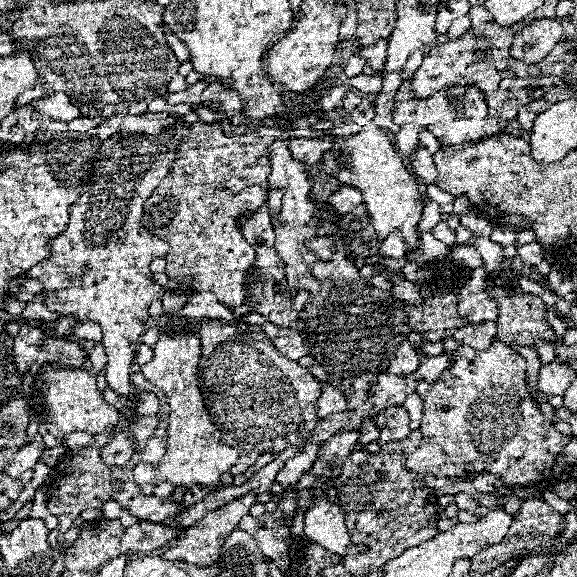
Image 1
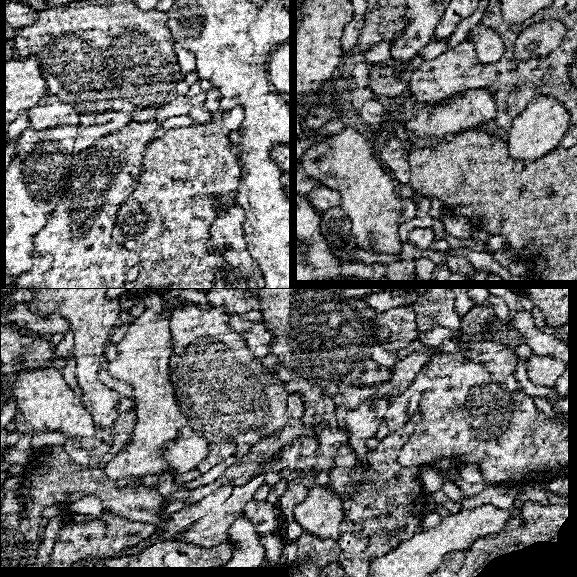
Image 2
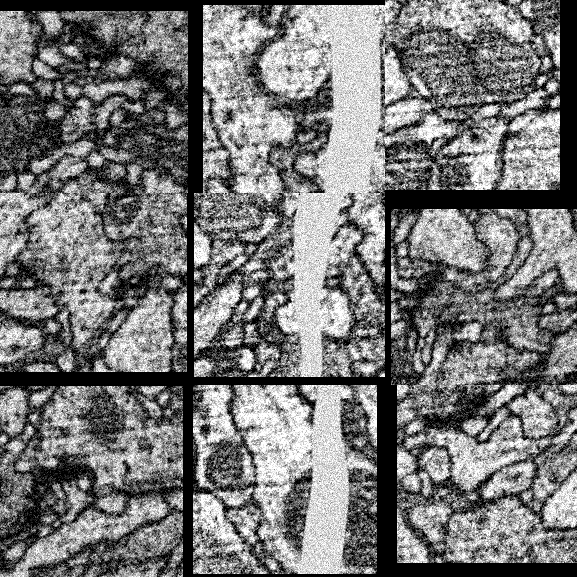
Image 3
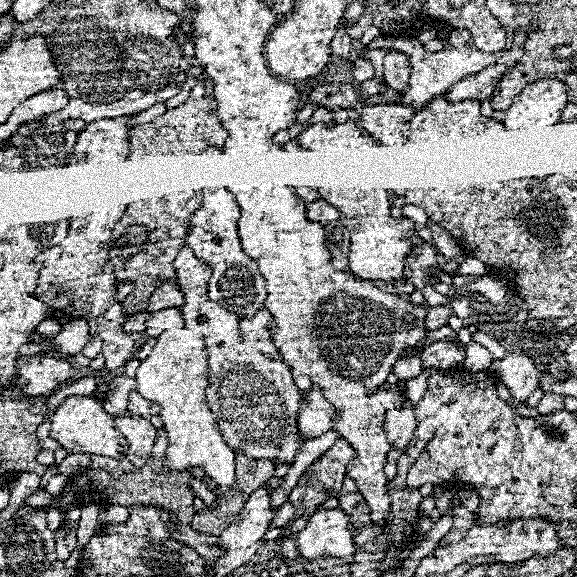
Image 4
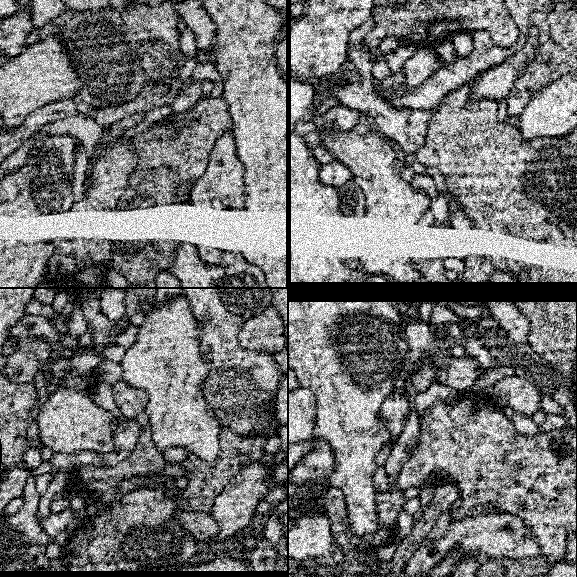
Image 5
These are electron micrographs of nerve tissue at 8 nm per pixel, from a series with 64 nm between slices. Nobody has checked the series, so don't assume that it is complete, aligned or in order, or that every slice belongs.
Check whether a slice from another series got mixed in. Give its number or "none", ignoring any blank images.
none

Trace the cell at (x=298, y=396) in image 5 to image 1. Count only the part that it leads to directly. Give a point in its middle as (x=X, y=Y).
(x=334, y=401)

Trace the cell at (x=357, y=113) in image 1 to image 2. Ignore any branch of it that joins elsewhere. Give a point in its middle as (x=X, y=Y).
(x=373, y=113)

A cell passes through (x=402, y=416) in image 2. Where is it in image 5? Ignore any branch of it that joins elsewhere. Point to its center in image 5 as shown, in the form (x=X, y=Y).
(x=395, y=410)

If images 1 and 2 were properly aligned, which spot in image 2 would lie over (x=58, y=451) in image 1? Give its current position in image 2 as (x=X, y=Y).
(x=27, y=449)

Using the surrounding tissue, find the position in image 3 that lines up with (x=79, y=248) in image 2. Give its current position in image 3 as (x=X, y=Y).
(x=73, y=228)

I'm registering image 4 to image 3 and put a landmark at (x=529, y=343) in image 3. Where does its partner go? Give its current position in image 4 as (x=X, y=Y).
(x=184, y=541)

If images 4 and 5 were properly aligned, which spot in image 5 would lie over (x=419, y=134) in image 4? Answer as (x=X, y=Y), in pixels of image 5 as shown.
(x=436, y=137)

